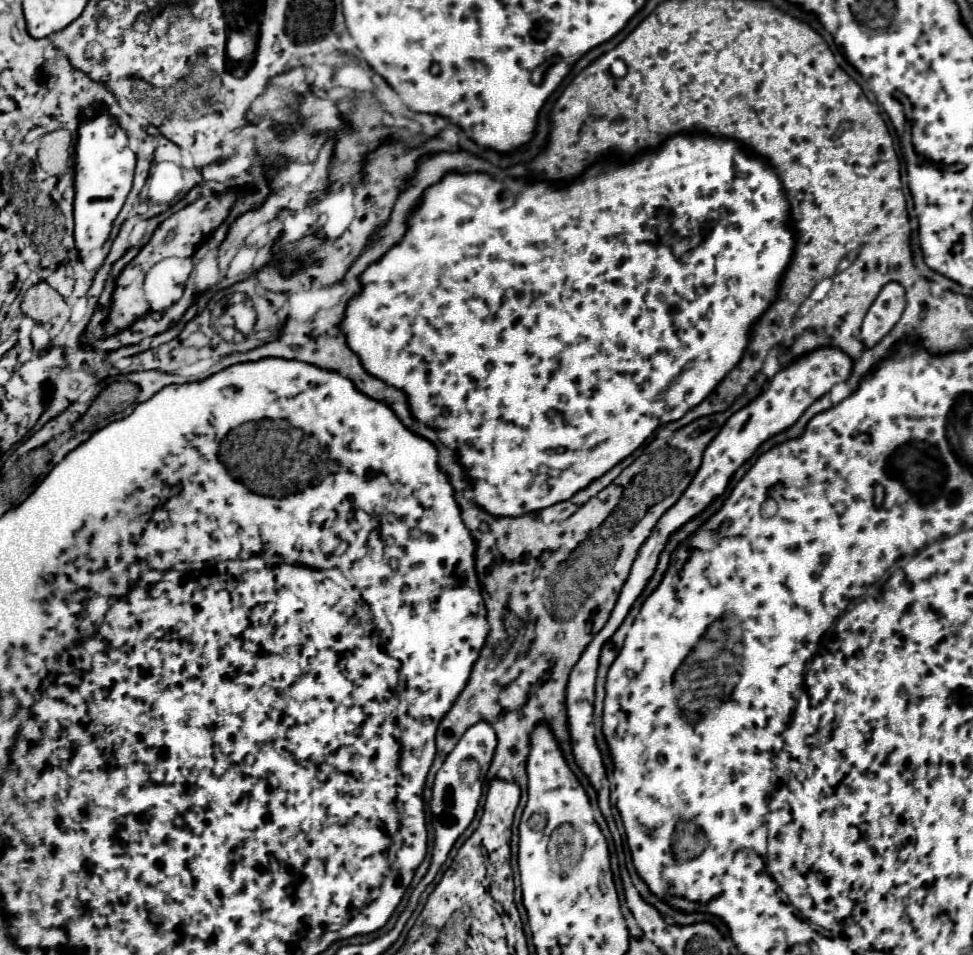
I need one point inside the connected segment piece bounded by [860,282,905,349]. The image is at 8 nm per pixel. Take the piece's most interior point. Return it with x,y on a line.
887,309

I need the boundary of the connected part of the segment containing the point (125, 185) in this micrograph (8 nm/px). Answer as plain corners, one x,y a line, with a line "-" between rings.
103,108
91,120
83,120
75,156
75,242
81,260
109,238
111,224
131,190
133,172
135,154
127,146
127,134
117,122

